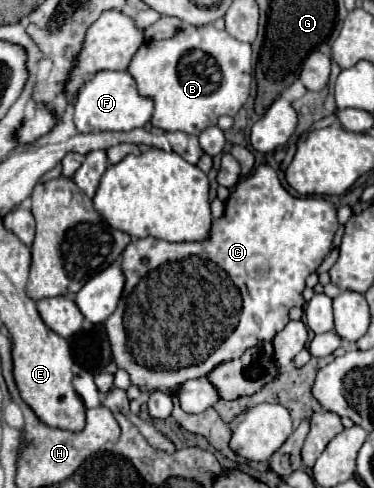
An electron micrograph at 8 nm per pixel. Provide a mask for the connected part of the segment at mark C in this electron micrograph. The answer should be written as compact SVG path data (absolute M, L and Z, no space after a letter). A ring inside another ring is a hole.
M267 164L259 166L255 176L241 180L229 194L229 198L225 200L225 214L219 220L213 220L213 228L207 240L203 242L181 242L181 244L173 244L167 240L159 240L159 238L143 238L143 240L133 240L125 250L123 250L123 260L121 260L121 268L125 274L125 288L121 294L121 300L117 304L117 310L103 322L107 338L111 342L111 356L117 364L117 368L123 368L129 378L131 384L135 384L137 388L141 388L141 392L153 392L159 388L165 388L167 392L175 394L177 390L181 390L183 382L191 380L191 378L201 378L207 376L215 366L219 366L221 362L239 358L245 350L259 346L261 342L271 342L275 338L277 332L281 332L285 328L285 324L289 322L289 310L293 306L303 306L303 288L305 288L305 278L317 270L317 266L323 262L323 258L329 254L331 248L331 240L337 232L339 224L337 224L337 212L333 208L331 202L327 202L325 198L295 198L291 196L279 182L275 170ZM229 280L233 282L233 286L239 290L241 302L235 298L229 298Z

